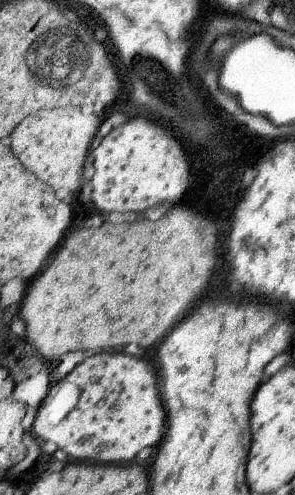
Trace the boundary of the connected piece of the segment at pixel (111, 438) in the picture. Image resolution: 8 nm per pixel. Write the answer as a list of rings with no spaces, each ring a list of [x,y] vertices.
[[[96,354],[86,358],[66,375],[64,380],[51,385],[48,396],[40,404],[30,434],[40,440],[54,442],[68,456],[76,456],[84,462],[102,464],[126,464],[148,446],[162,440],[166,428],[166,412],[158,392],[158,378],[150,362],[134,358],[130,354]]]

